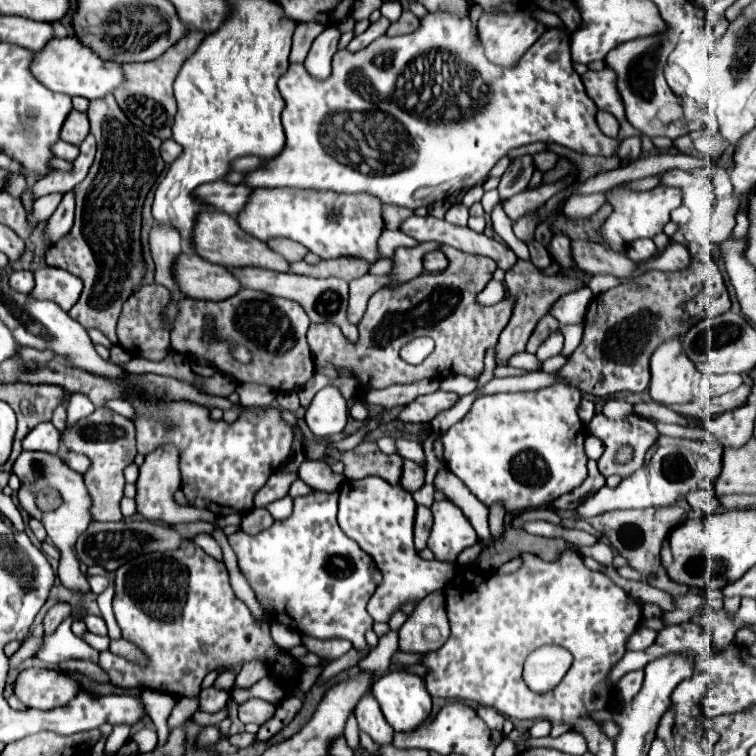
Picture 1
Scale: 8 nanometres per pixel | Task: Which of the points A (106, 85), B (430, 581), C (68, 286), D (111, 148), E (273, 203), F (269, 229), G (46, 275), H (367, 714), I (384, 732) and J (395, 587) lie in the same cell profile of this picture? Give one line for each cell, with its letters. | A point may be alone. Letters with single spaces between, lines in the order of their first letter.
A
B J
C G
D
E F
H I

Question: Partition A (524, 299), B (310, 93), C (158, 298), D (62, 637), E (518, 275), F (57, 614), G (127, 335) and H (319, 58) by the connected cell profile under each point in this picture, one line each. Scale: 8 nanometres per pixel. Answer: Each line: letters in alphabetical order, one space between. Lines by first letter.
A E
B
C G
D
F
H

